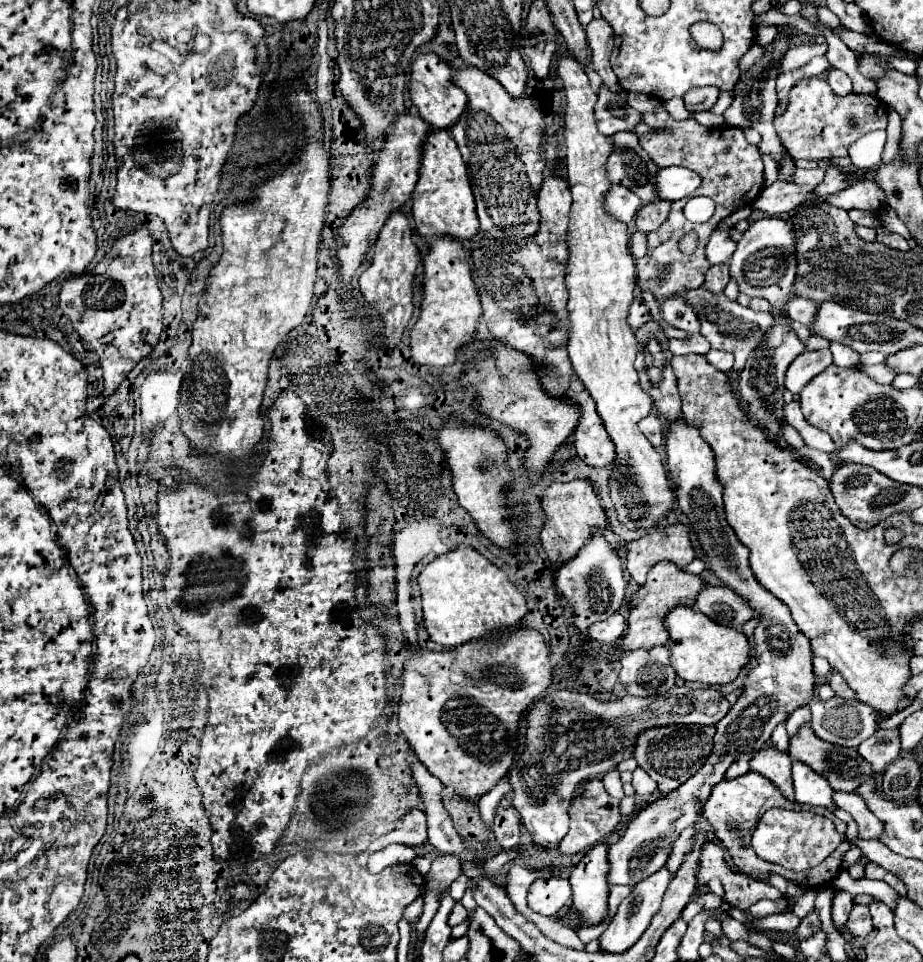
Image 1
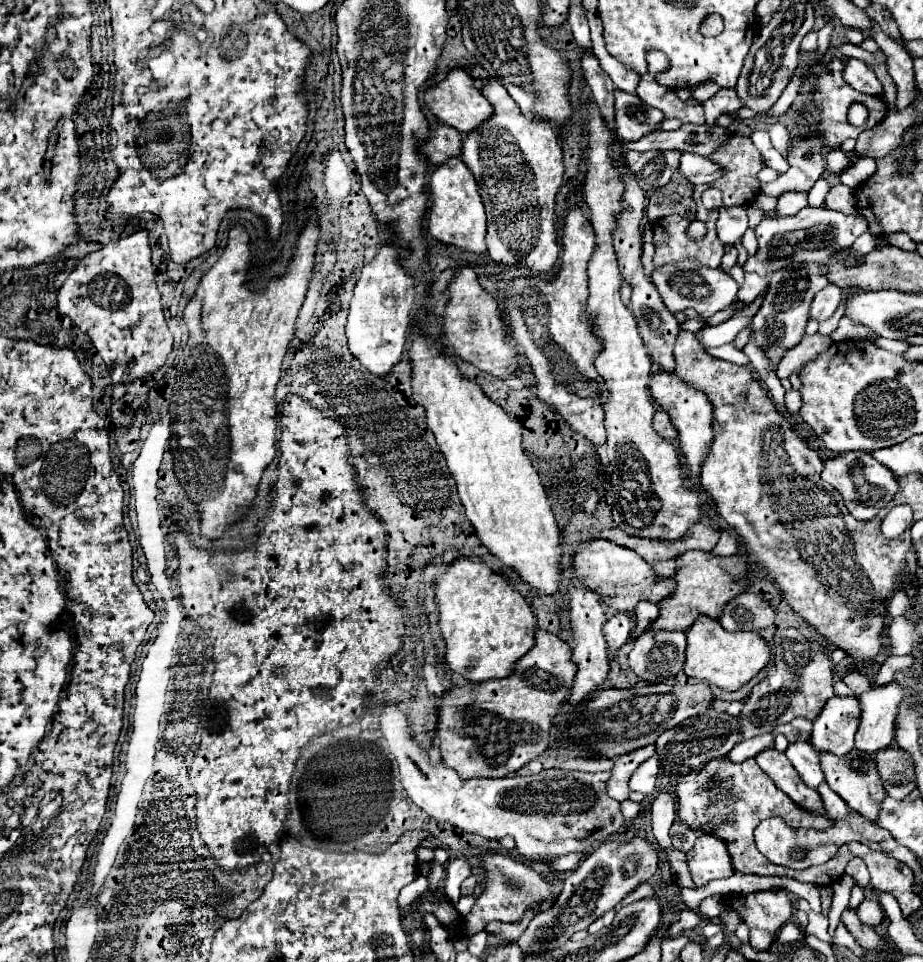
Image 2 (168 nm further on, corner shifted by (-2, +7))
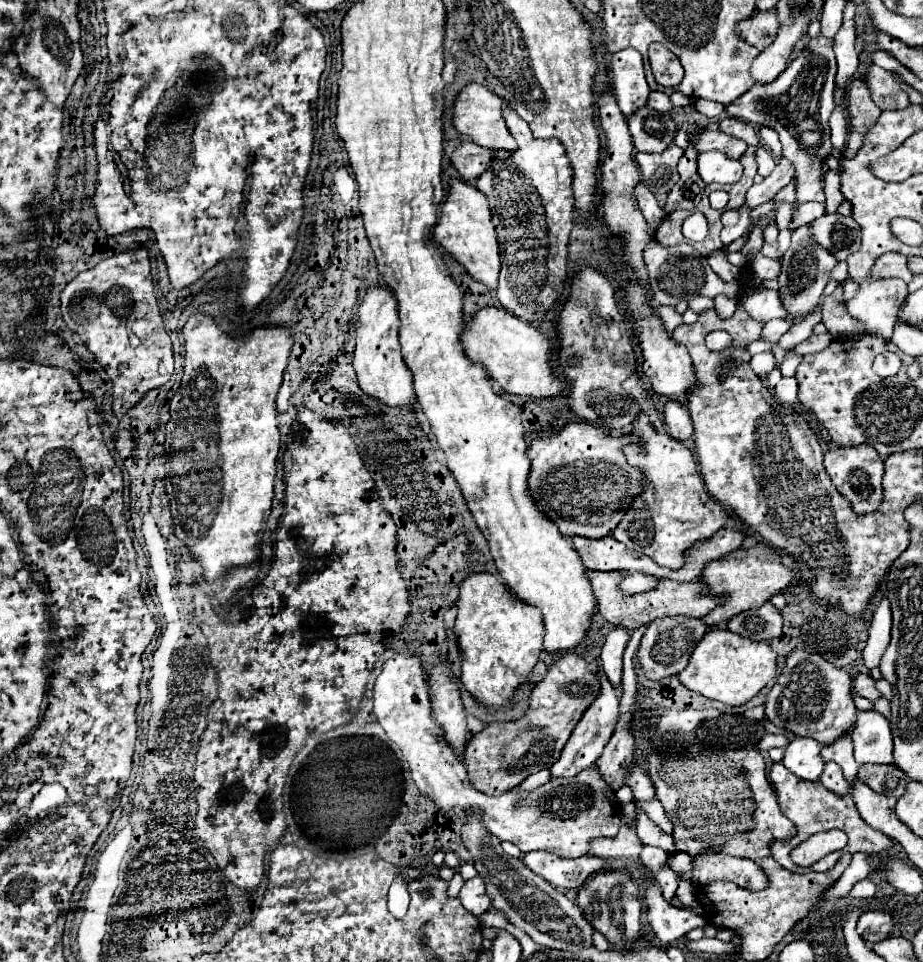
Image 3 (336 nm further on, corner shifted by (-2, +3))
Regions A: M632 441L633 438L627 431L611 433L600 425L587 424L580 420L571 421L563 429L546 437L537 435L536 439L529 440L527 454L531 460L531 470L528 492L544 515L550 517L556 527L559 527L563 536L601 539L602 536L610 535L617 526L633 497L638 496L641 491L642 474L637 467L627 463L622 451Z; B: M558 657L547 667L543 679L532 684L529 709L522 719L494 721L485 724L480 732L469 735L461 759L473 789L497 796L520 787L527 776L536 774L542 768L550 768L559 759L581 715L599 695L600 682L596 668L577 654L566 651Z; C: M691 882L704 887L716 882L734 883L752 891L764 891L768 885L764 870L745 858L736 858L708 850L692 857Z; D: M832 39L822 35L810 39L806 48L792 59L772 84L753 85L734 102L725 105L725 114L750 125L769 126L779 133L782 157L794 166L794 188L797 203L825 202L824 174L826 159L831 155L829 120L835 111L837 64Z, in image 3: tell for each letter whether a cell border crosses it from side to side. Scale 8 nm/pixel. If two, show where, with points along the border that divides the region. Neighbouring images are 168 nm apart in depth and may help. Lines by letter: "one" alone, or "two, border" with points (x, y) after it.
A: one
B: one
C: one
D: one

